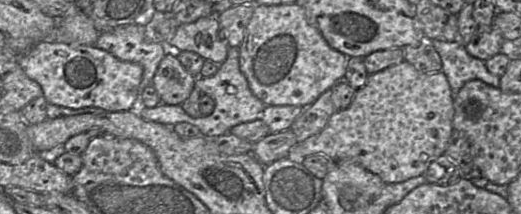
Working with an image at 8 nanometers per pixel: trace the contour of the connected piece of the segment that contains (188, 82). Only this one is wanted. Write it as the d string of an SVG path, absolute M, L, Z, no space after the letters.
M167 54L155 73L152 85L163 104L181 105L194 89L196 79L185 69L177 56Z

